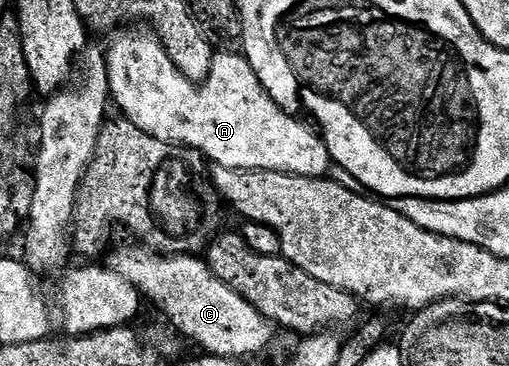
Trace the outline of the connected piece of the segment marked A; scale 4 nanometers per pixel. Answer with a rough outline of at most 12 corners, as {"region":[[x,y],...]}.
{"region":[[116,30],[110,96],[133,125],[223,169],[326,178],[318,132],[246,57],[198,85],[157,33]]}

